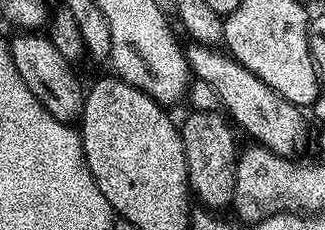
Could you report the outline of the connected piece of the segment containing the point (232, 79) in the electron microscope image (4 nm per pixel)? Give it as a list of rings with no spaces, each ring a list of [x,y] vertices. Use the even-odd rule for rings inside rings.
[[[193,46],[188,49],[189,67],[196,79],[207,82],[213,92],[216,92],[220,105],[229,110],[230,114],[254,136],[256,143],[263,148],[269,148],[276,156],[287,156],[290,158],[300,157],[300,152],[305,148],[305,120],[301,117],[302,109],[298,105],[287,102],[287,98],[280,96],[267,82],[260,80],[255,74],[251,74],[241,63],[234,60],[232,56],[219,53],[212,47]]]

